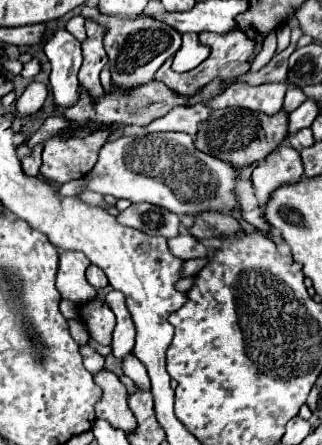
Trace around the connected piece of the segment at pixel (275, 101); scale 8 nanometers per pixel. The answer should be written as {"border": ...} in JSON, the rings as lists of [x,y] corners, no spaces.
{"border":[[[236,83],[228,87],[224,93],[216,95],[210,101],[202,101],[210,109],[224,109],[224,107],[242,107],[250,111],[260,111],[266,115],[276,115],[282,111],[284,95],[286,95],[284,83],[266,83],[260,87],[252,87],[248,83]]]}

